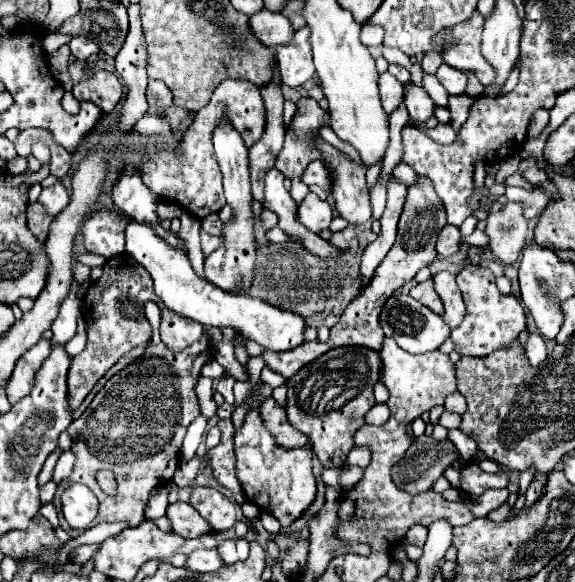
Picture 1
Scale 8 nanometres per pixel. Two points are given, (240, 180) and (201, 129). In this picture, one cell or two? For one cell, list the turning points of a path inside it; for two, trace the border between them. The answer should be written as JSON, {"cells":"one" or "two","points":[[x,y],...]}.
{"cells":"two","points":[[224,191],[223,173],[218,165],[213,144],[213,132],[215,132],[215,128],[218,125],[222,124]]}

